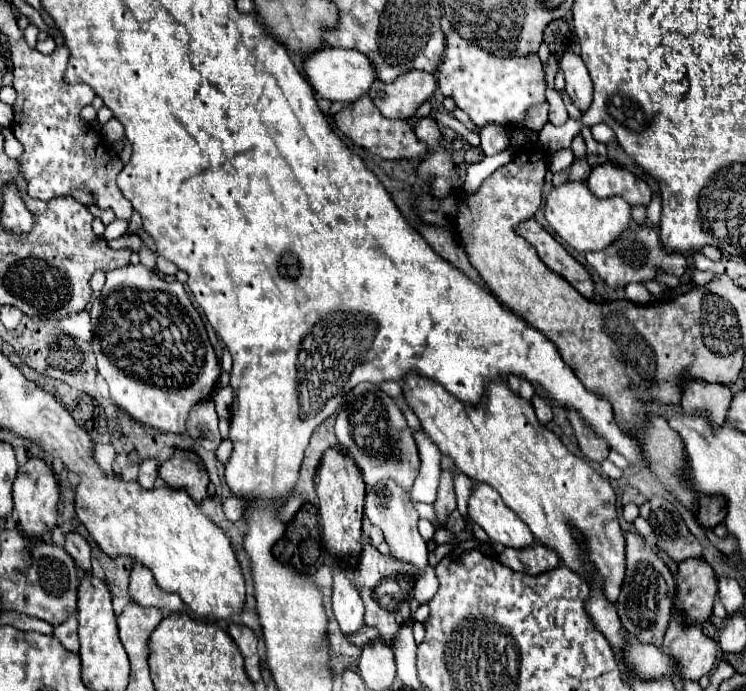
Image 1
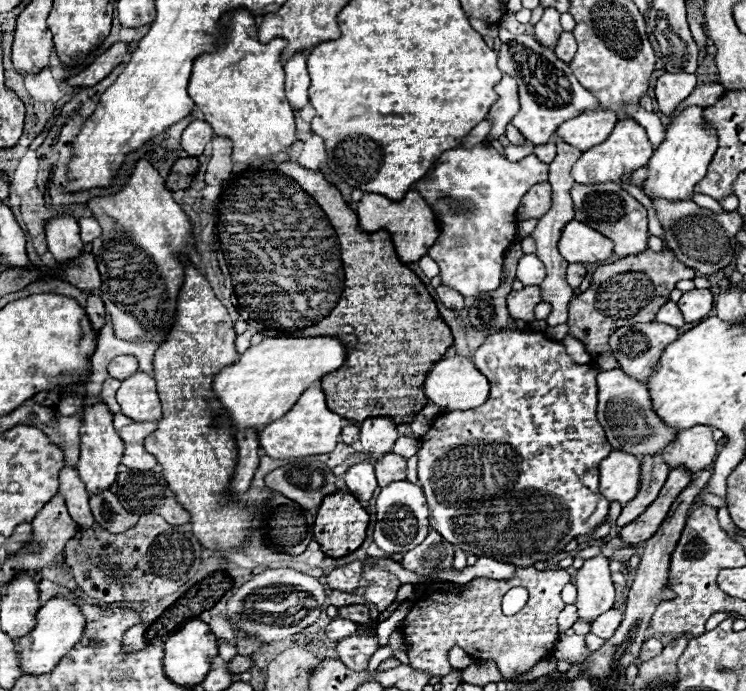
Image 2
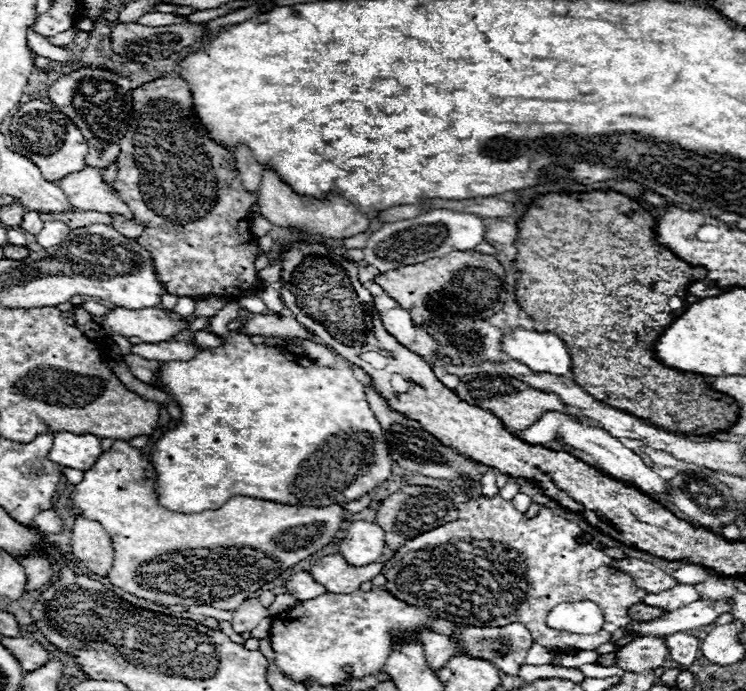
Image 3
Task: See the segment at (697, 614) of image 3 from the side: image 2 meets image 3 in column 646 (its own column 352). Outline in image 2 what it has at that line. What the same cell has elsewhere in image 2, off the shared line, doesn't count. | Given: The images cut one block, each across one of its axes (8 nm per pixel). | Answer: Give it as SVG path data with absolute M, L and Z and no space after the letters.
M336 618L332 620L328 626L326 626L326 636L330 640L342 640L342 638L348 638L352 634L356 634L358 630L358 624L352 622L352 620L346 620L346 618Z

